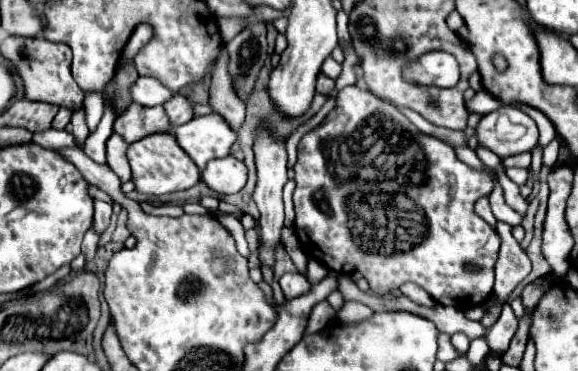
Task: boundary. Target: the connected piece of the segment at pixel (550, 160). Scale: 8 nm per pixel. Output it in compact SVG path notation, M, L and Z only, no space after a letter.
M554 138L554 140L544 148L544 160L542 160L542 164L554 166L554 164L556 164L556 158L558 158L558 148L560 148L560 144L558 144L558 140Z

